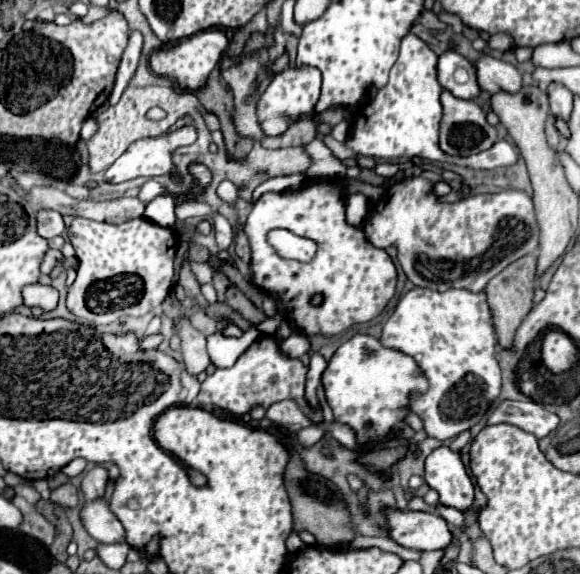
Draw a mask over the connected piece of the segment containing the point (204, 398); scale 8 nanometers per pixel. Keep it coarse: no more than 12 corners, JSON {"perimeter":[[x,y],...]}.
{"perimeter":[[258,337],[234,363],[202,381],[200,407],[232,415],[304,395],[308,367]]}

